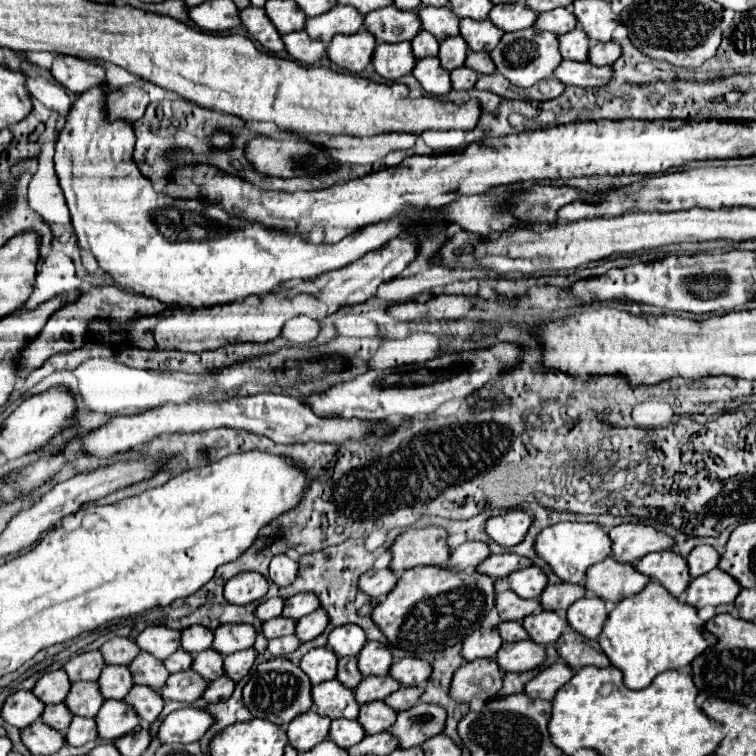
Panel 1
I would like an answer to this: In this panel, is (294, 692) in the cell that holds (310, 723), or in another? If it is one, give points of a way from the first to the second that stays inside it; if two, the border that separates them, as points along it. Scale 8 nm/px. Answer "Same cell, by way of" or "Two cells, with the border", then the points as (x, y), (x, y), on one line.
Two cells, with the border (285, 730), (287, 725), (294, 718), (296, 718), (296, 716), (299, 716), (300, 714), (305, 714), (306, 712), (309, 712), (311, 709), (314, 709)

